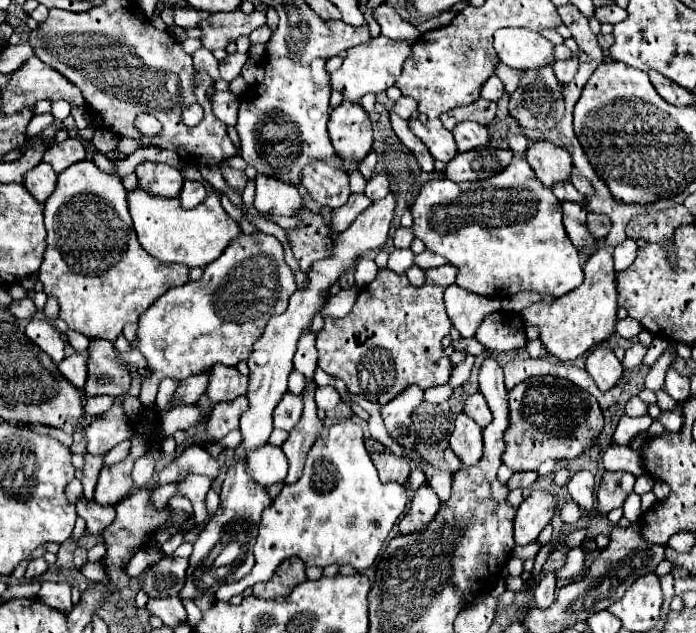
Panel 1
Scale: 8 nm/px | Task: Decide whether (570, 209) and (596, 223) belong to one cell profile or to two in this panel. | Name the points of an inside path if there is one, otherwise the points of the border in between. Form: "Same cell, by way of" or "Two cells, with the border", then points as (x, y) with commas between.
Two cells, with the border (588, 212), (586, 217), (586, 227), (589, 231), (589, 234), (592, 234), (597, 240)

